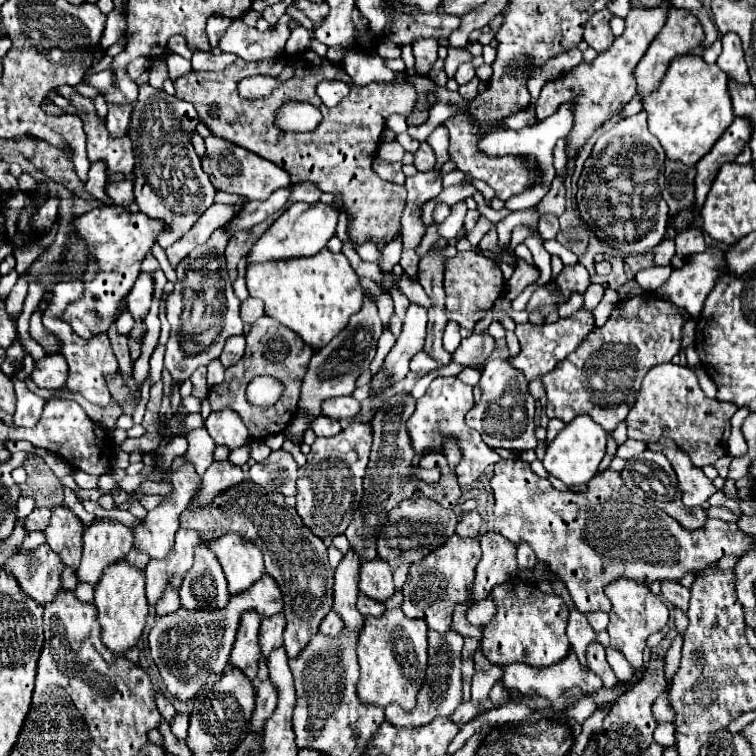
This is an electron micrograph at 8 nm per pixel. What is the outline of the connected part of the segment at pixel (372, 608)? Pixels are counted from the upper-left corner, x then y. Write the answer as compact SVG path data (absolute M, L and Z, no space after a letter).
M365 594L359 596L359 600L357 600L357 608L359 608L359 612L361 612L363 616L381 616L381 614L385 612L385 604L375 602L373 598L367 598Z

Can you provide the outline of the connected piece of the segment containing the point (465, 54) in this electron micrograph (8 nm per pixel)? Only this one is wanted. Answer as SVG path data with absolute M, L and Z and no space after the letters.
M449 48L447 58L445 58L445 72L447 72L449 76L453 76L455 70L457 70L457 66L463 64L465 58L473 58L469 50L465 50L465 48Z

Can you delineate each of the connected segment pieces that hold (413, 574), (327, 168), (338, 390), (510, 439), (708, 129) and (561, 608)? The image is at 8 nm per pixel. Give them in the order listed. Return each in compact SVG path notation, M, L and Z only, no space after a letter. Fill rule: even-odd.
M453 534L439 550L433 550L417 564L411 564L409 578L403 584L403 596L405 602L401 610L409 618L421 618L427 622L431 630L447 632L451 628L451 614L453 606L461 600L467 600L467 590L473 584L475 566L481 560L481 546L479 538L463 538L459 534Z
M305 50L295 60L293 56L269 60L269 74L277 76L289 64L293 64L295 74L267 98L249 102L237 94L237 82L243 80L243 74L249 76L265 72L261 62L255 62L253 70L249 70L249 62L239 57L230 65L231 68L225 68L221 72L189 72L177 78L173 82L175 94L183 100L189 100L195 106L199 120L211 130L211 134L229 140L265 160L275 162L291 174L293 184L309 180L323 192L341 192L345 210L353 218L349 228L349 238L353 242L393 240L399 232L399 218L405 206L405 186L383 182L373 172L371 164L377 154L377 146L381 142L381 132L385 130L387 116L411 114L411 108L417 100L415 89L404 80L370 83L365 88L353 88L349 96L343 102L339 102L333 110L325 110L315 92L315 86L327 78L347 80L347 72L341 68L341 64L321 58L313 50ZM285 100L305 100L315 104L323 114L321 124L307 134L281 134L281 130L273 126L273 114Z
M365 294L363 296L363 306L359 312L355 312L349 318L349 324L321 350L317 350L309 362L309 370L303 378L303 388L301 388L301 400L299 400L299 414L305 412L313 418L321 416L321 402L333 396L349 396L355 390L355 380L361 372L369 368L369 362L375 356L377 350L377 340L383 334L383 322L377 312L375 300Z
M489 360L481 372L481 388L483 396L481 402L475 404L467 412L465 422L473 430L477 430L483 436L483 442L491 448L517 448L517 450L529 450L537 446L535 438L535 400L529 392L529 382L515 370L513 366L507 366L507 360Z
M685 54L679 58L673 58L669 64L669 70L657 88L657 92L649 94L649 98L643 98L643 110L649 118L649 130L651 134L661 142L667 158L681 160L687 166L695 166L719 140L719 136L729 128L733 122L733 110L731 100L727 98L727 74L719 70L715 64L707 64L701 56Z
M521 578L507 580L489 594L495 602L495 616L483 626L483 652L497 664L507 666L513 662L523 662L531 666L551 666L557 664L569 652L569 640L565 636L565 620L569 618L569 608L563 598L555 594L541 592L533 582L523 582Z

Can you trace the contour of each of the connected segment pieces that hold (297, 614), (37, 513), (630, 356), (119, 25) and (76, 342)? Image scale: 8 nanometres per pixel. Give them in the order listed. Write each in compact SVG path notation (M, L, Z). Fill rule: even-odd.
M245 480L243 484L231 486L223 494L217 494L213 498L213 502L207 506L195 506L191 502L189 508L183 512L181 528L197 530L199 534L203 534L205 542L213 542L215 538L219 538L225 532L237 532L243 538L247 538L259 546L259 550L265 556L265 568L277 580L277 584L283 592L283 598L285 598L283 612L287 618L287 628L285 628L283 646L285 646L289 658L297 658L301 654L301 650L307 646L307 642L317 634L321 620L327 616L327 612L333 606L333 568L327 560L327 546L323 544L321 538L311 534L311 530L307 530L307 526L303 526L303 520L299 518L297 510L285 504L285 496L271 494L271 492L263 490L261 486L253 486L251 480Z
M35 508L25 518L25 530L45 530L49 518L51 518L51 510L49 508Z
M639 294L627 300L621 300L617 308L611 312L605 326L595 328L577 350L573 350L551 374L543 376L543 384L547 390L547 406L545 412L549 418L559 418L565 424L569 424L579 414L589 414L599 426L603 426L605 432L613 432L619 422L625 420L631 406L635 404L635 398L639 394L641 382L653 366L661 362L671 362L671 358L679 352L681 342L681 326L689 318L687 310L679 310L679 306L665 302L663 298L655 294Z
M113 10L113 12L107 14L103 38L100 41L100 45L105 50L105 54L111 44L115 44L118 40L125 37L126 29L126 19L122 12Z
M43 314L43 326L59 340L61 344L61 354L65 356L69 367L69 376L67 378L67 388L75 394L81 394L83 398L87 398L89 402L105 408L109 406L109 400L111 400L111 394L107 390L107 382L105 382L105 376L109 374L115 374L119 370L119 362L113 354L113 348L111 348L111 342L107 338L107 334L97 334L97 336L91 336L91 338L79 338L71 326L67 326L67 322L61 320L61 316L47 316Z

